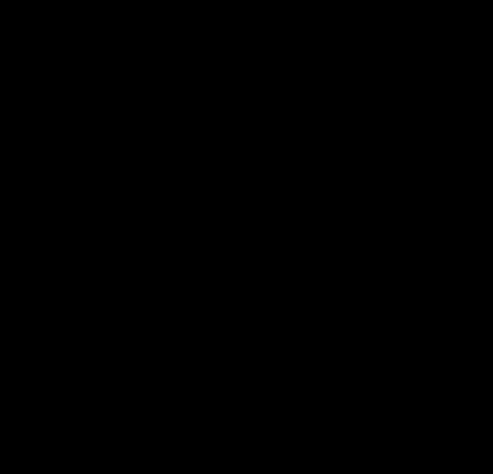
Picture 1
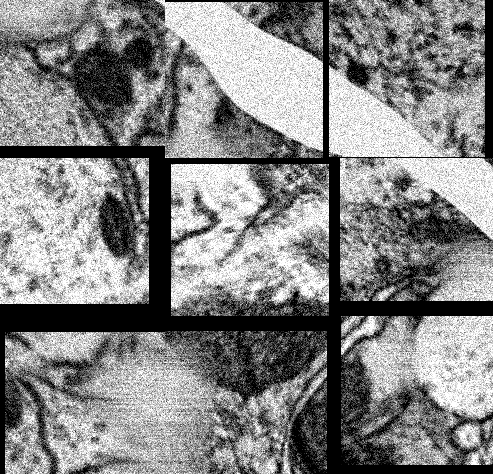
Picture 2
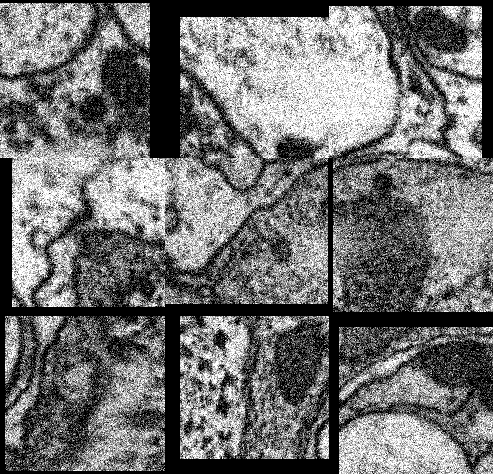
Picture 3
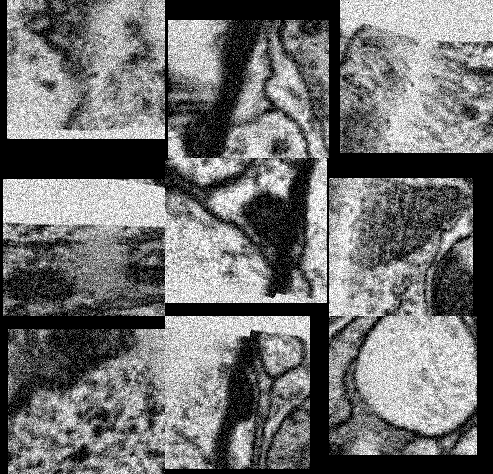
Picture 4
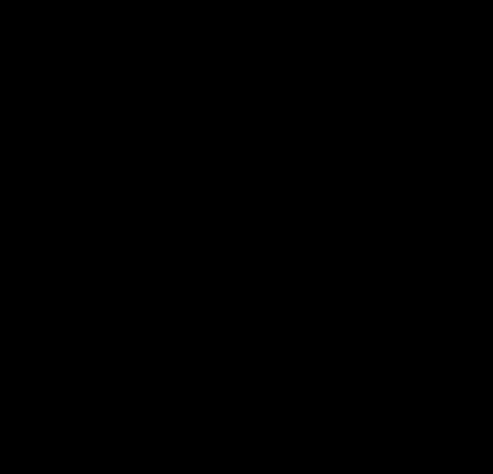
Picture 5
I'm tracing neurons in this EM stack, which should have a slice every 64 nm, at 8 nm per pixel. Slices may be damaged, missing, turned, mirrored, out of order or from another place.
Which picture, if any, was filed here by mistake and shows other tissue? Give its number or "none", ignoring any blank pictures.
none

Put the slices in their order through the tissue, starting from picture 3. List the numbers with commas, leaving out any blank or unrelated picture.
3, 4, 2

